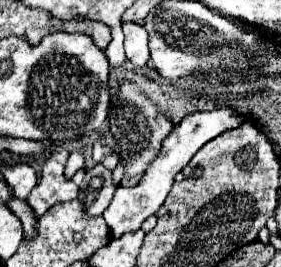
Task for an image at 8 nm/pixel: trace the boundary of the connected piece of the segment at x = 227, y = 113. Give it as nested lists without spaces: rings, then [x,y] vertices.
[[[221,107],[221,109],[213,109],[213,111],[197,111],[197,113],[189,113],[181,119],[181,123],[177,123],[171,131],[171,135],[167,135],[161,143],[161,151],[159,155],[149,163],[149,167],[145,169],[141,181],[135,187],[119,187],[111,205],[105,209],[105,221],[113,233],[113,237],[121,237],[127,231],[137,231],[141,227],[141,223],[155,215],[157,209],[163,205],[175,175],[191,161],[191,157],[209,141],[215,139],[217,135],[235,129],[239,125],[243,125],[247,121],[247,117],[243,117],[241,113],[229,109],[229,107]]]

